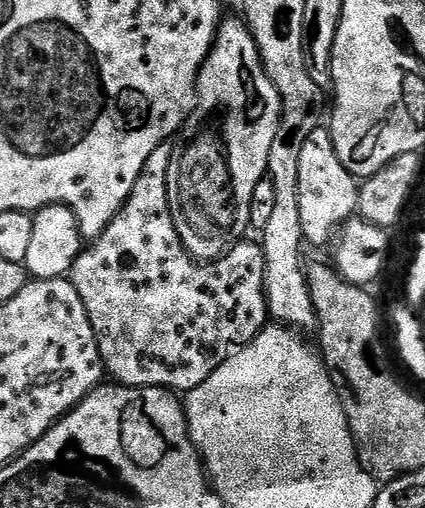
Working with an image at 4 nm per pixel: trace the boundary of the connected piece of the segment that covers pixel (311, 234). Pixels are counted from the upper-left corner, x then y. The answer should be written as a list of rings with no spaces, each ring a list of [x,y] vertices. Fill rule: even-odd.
[[[319,126],[308,136],[303,151],[299,154],[299,218],[303,222],[303,234],[306,241],[312,244],[325,244],[336,237],[340,227],[354,215],[359,208],[359,180],[351,175],[339,162],[330,129]]]

